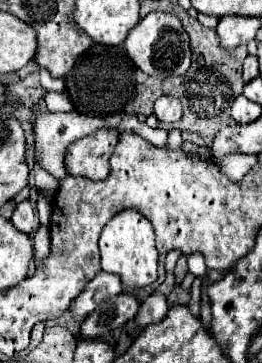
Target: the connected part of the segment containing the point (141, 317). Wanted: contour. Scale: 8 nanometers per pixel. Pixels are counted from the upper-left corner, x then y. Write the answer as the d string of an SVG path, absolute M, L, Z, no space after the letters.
M155 292L155 294L151 294L151 296L141 304L141 310L137 312L135 322L137 322L141 328L145 328L145 326L149 326L149 324L161 322L161 320L165 318L167 310L169 310L167 298L165 298L163 294Z

